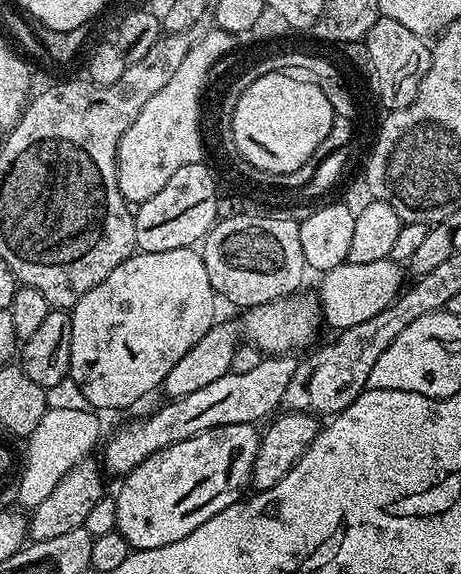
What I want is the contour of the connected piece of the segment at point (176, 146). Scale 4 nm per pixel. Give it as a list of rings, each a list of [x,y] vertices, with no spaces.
[[[210,28],[205,35],[202,33],[191,52],[187,52],[183,64],[179,64],[175,76],[171,76],[161,91],[155,92],[155,96],[143,104],[143,112],[135,116],[135,124],[123,132],[117,145],[117,183],[126,202],[140,204],[151,200],[151,196],[161,191],[167,180],[179,172],[179,168],[192,164],[193,159],[197,158],[200,151],[197,140],[199,126],[196,123],[198,90],[210,62],[223,58],[225,50],[234,48],[234,35],[216,28]]]

